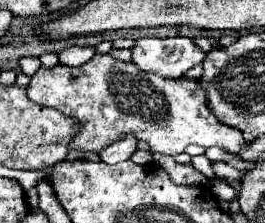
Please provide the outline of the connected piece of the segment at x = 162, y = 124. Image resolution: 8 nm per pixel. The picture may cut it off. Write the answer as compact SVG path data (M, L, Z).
M94 55L80 67L40 67L38 73L30 77L28 97L38 105L58 109L80 125L68 145L68 149L76 153L98 155L124 135L134 135L146 141L152 153L164 155L178 155L190 143L202 145L204 149L220 147L236 159L240 159L240 151L246 149L246 139L240 129L216 121L206 105L204 89L200 89L196 81L158 77L136 69L134 63L116 61L110 55Z

